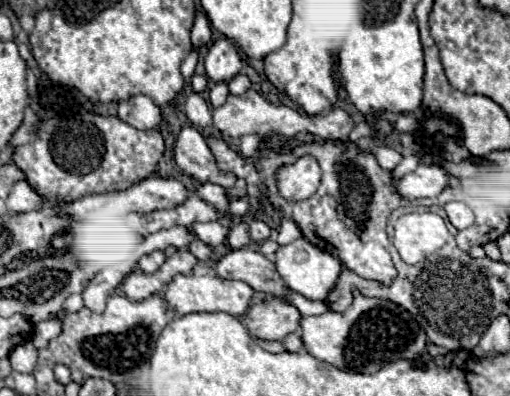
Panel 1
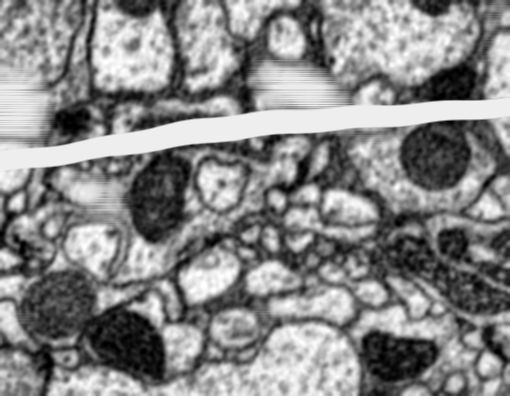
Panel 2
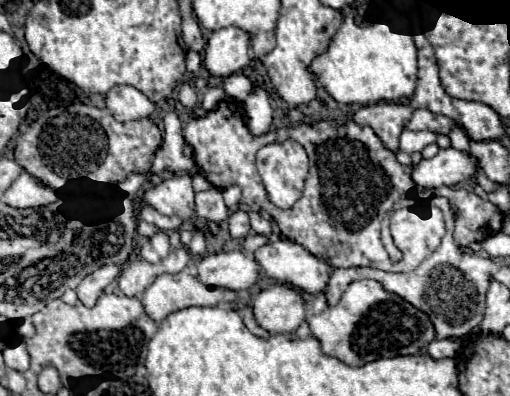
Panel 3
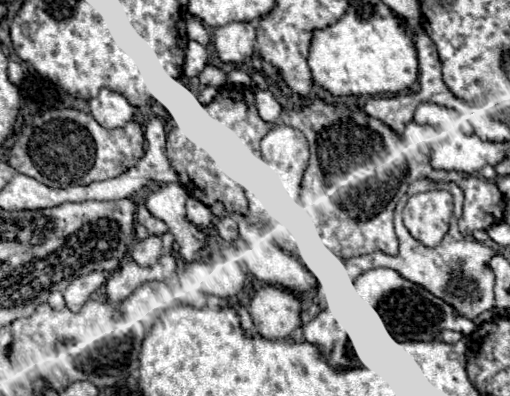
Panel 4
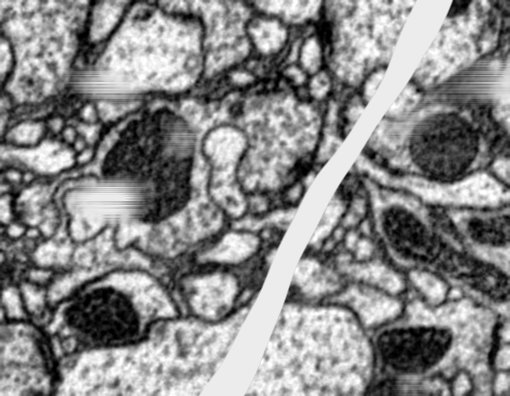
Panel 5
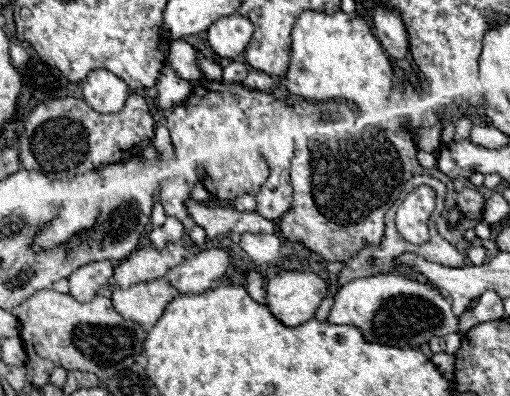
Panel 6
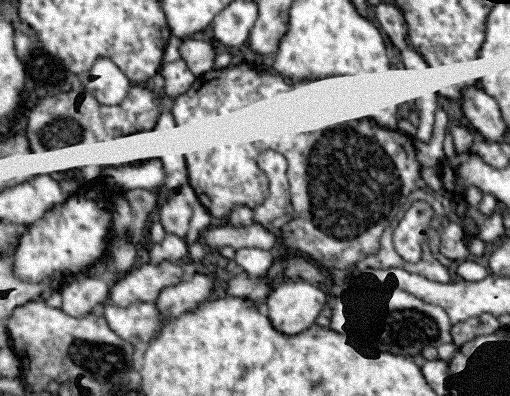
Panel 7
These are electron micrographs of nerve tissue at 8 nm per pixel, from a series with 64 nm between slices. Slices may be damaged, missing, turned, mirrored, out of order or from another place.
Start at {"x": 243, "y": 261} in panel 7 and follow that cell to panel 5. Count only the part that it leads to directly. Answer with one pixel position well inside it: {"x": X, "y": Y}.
{"x": 232, "y": 248}

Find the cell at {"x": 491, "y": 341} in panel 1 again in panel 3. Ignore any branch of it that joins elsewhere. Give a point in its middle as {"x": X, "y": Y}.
{"x": 500, "y": 311}

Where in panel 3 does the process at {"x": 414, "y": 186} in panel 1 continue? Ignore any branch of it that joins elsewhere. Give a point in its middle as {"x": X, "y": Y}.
{"x": 446, "y": 169}

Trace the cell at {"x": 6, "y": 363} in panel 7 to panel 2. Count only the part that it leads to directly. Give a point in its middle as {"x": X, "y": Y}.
{"x": 489, "y": 364}

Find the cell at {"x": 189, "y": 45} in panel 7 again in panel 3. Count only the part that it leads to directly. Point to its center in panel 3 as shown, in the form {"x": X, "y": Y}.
{"x": 194, "y": 61}

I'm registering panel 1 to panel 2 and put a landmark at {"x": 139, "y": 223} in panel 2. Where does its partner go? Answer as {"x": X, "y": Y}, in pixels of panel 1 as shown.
{"x": 371, "y": 215}

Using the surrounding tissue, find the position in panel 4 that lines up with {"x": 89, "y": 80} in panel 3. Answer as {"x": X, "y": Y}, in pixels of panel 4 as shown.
{"x": 78, "y": 88}

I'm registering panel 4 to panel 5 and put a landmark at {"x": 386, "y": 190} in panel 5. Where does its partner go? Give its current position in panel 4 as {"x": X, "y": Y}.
{"x": 119, "y": 194}

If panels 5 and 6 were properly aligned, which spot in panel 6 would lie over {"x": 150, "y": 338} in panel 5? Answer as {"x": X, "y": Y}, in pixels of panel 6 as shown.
{"x": 351, "y": 346}

